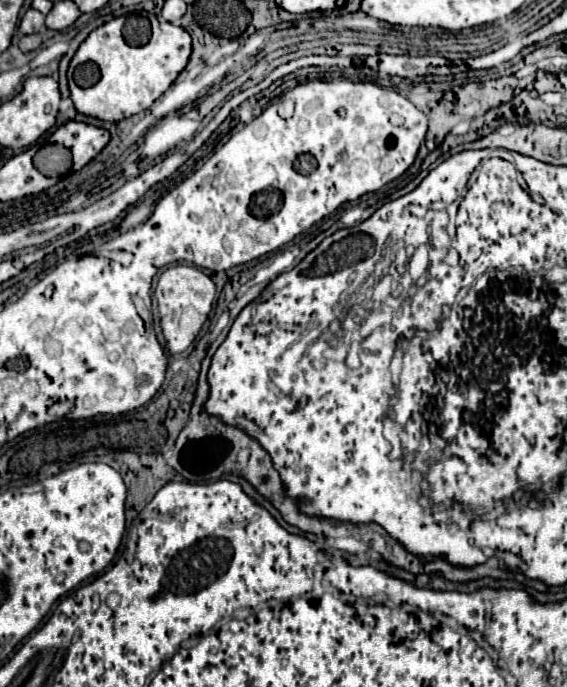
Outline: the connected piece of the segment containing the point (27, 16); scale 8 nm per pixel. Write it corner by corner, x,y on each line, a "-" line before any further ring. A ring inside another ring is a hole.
28,9
24,13
24,17
20,19
18,31
22,35
30,35
30,33
38,33
42,27
44,27
44,15
40,11
36,11
36,9

